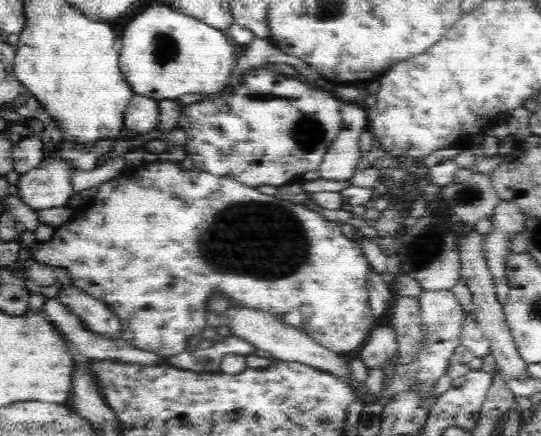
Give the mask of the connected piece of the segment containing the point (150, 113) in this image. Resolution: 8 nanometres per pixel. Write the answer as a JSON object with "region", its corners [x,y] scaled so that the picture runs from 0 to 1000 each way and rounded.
{"region":[[[248,216],[229,261],[222,307],[266,307],[283,300],[294,284],[294,229]]]}

